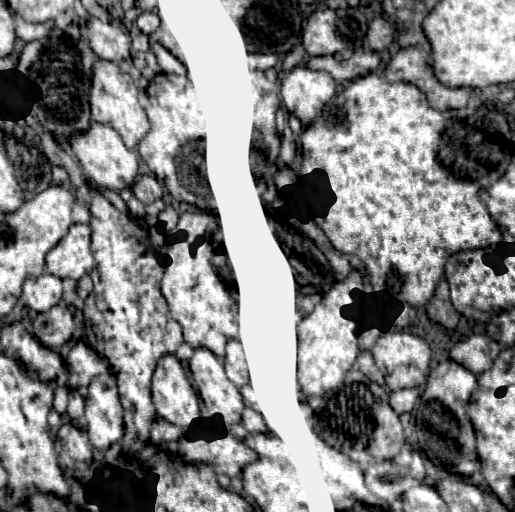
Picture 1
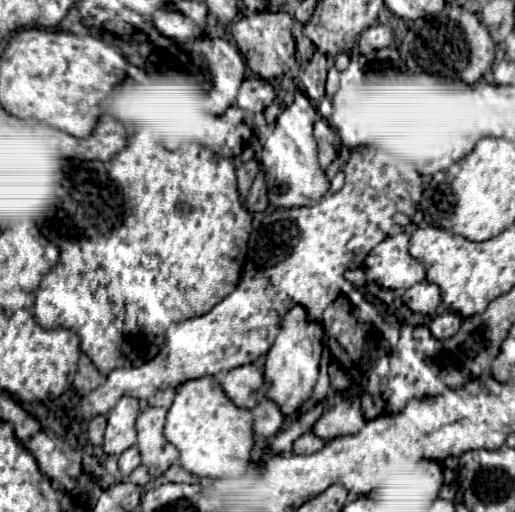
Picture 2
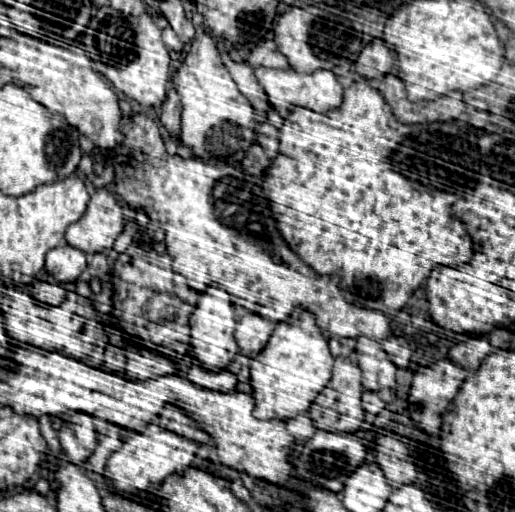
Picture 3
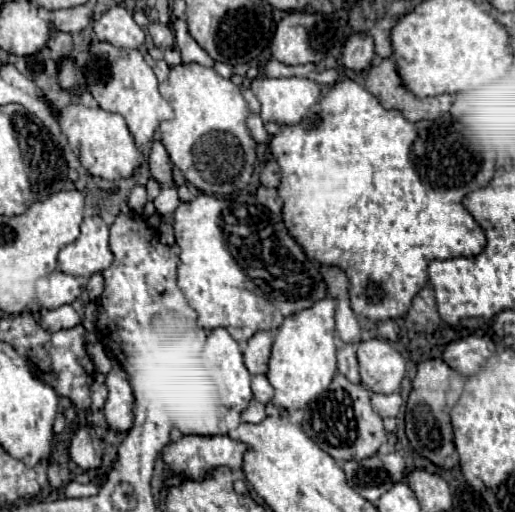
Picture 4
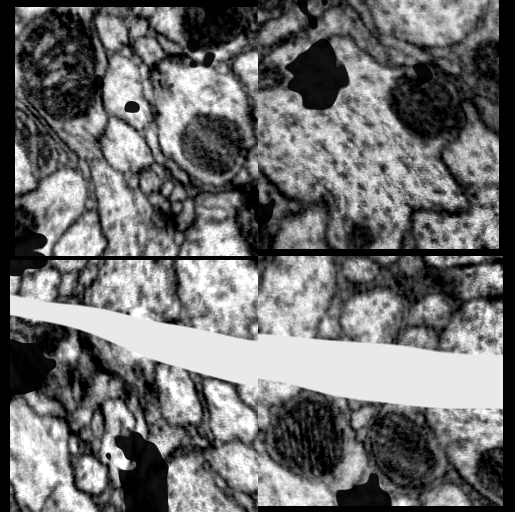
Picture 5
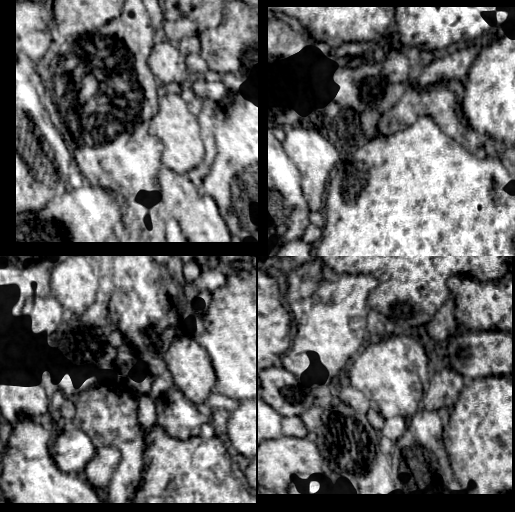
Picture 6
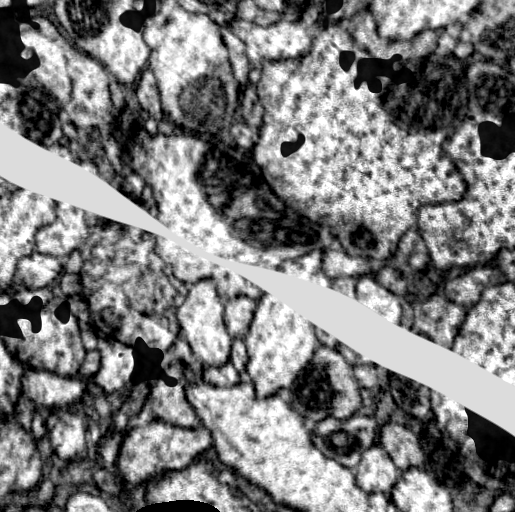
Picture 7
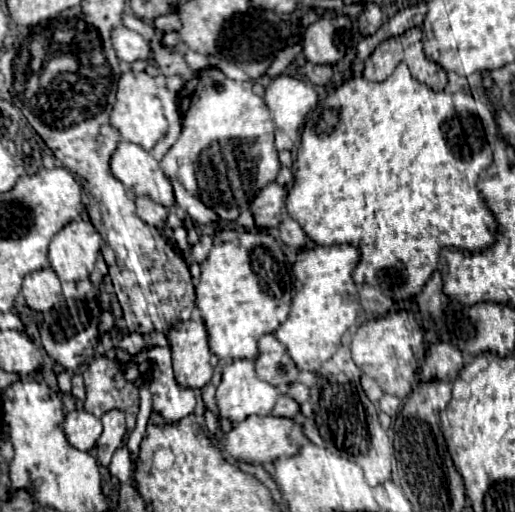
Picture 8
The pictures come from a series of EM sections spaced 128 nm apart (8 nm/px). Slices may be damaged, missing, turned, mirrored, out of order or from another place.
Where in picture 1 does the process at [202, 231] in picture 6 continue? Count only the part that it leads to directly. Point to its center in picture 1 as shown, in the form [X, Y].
[108, 162]

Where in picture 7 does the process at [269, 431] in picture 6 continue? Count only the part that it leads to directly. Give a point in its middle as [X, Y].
[203, 315]

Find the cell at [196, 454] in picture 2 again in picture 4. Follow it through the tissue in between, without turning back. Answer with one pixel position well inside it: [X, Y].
[303, 362]

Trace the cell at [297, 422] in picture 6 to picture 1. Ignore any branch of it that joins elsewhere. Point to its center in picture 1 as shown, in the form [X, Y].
[255, 423]

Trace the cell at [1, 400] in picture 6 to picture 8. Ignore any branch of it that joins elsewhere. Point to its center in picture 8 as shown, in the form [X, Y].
[12, 351]

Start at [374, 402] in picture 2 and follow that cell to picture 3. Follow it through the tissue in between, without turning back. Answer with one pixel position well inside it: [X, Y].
[115, 360]

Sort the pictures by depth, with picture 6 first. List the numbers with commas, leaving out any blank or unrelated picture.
6, 8, 5, 1, 4, 7, 3, 2

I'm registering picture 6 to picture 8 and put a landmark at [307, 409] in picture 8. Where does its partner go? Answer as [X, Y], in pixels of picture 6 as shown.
[309, 430]

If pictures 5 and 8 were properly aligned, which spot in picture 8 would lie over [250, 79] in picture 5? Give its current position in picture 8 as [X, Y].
[279, 105]

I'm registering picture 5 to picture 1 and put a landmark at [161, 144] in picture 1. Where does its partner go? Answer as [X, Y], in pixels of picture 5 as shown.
[165, 122]

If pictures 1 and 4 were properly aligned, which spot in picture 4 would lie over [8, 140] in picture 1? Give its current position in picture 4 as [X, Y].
[21, 136]

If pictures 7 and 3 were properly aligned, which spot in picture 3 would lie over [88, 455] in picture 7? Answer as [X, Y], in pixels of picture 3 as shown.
[95, 449]

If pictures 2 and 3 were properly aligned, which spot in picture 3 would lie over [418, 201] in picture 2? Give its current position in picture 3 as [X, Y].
[85, 153]

